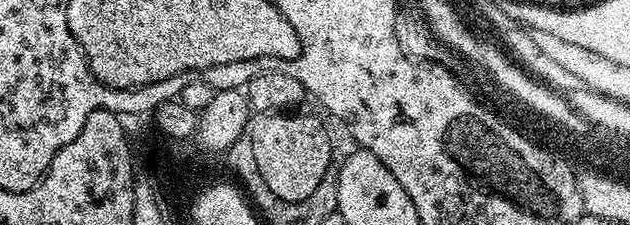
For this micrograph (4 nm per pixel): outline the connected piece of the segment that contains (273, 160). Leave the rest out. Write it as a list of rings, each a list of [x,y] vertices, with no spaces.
[[[257,113],[247,128],[255,164],[276,197],[287,202],[301,202],[317,190],[327,169],[334,162],[329,131],[313,115],[297,113]]]

